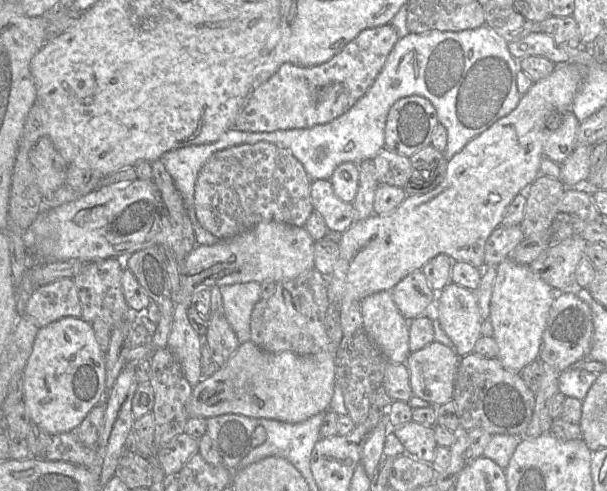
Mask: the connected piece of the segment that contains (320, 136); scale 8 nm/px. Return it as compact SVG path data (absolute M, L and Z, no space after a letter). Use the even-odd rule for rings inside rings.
M486 25L461 32L430 31L420 34L408 34L395 44L382 71L366 94L347 112L333 121L315 125L311 128L276 130L273 132L246 132L230 128L215 142L174 149L164 153L159 159L172 177L176 189L181 194L186 213L194 231L196 243L198 245L214 245L219 239L204 229L196 218L194 192L200 169L215 152L240 144L254 144L266 141L288 150L301 162L312 181L318 179L329 180L336 167L340 164L345 162L360 163L367 159L374 159L379 152L385 149L385 126L390 108L401 98L417 95L427 98L433 104L439 123L447 130L447 147L444 151L444 157L449 160L461 151L470 140L487 130L493 123L508 115L517 107L522 96L517 88L517 74L520 70L520 60L510 54L508 42ZM349 142L352 142L354 147L350 151L346 151L345 148ZM320 147L327 150L327 155L324 159L319 159L317 155Z

